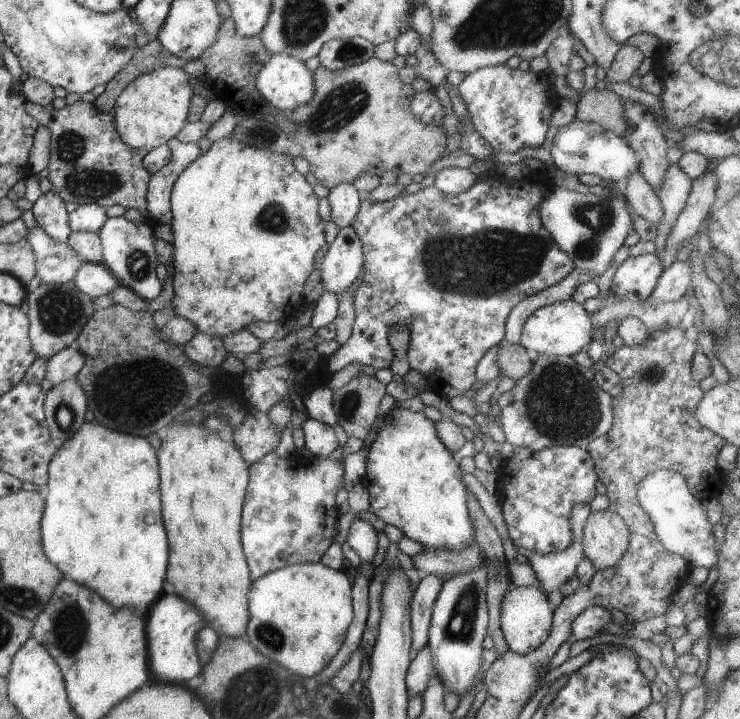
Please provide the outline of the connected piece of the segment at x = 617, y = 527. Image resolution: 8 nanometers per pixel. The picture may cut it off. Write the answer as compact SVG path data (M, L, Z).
M609 508L591 511L583 528L583 553L596 570L614 566L629 545L629 528L626 521Z

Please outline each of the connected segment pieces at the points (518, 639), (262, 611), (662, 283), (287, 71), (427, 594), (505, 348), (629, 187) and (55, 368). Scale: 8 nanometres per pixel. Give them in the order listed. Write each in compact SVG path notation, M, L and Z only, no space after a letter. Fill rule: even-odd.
M519 586L504 595L501 604L501 629L509 650L528 654L536 650L548 637L553 625L553 608L546 593L537 586Z
M296 563L273 570L257 578L248 593L248 622L245 626L251 645L299 678L320 674L342 648L353 613L353 581L350 572L334 570L320 563Z
M688 260L674 261L663 270L656 288L646 301L650 304L677 301L685 295L686 289L691 286L691 268Z
M286 53L273 54L272 58L264 63L264 66L261 66L260 72L257 73L255 85L261 96L281 111L291 112L297 106L306 104L315 95L313 72L305 65L305 61Z
M432 573L422 575L421 582L411 598L412 657L416 656L428 642L433 606L443 584L444 578L438 575Z
M502 340L499 346L500 370L505 376L520 380L529 373L533 362L540 354L525 349L520 343L512 344Z
M639 168L625 178L625 200L648 222L657 225L663 217L663 206L653 186L644 178Z
M74 343L49 358L45 378L57 385L76 376L84 363L85 356L78 350L78 344Z

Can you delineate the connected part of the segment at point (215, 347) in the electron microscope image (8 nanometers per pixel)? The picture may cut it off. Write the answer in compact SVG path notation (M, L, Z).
M198 332L184 345L187 357L205 367L221 368L227 358L228 352L221 337Z

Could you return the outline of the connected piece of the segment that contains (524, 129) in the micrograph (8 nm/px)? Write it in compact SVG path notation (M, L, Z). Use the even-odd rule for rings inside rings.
M507 64L488 65L467 74L458 90L475 129L499 152L516 152L525 146L538 148L546 138L552 114L562 106L549 72L511 70Z

